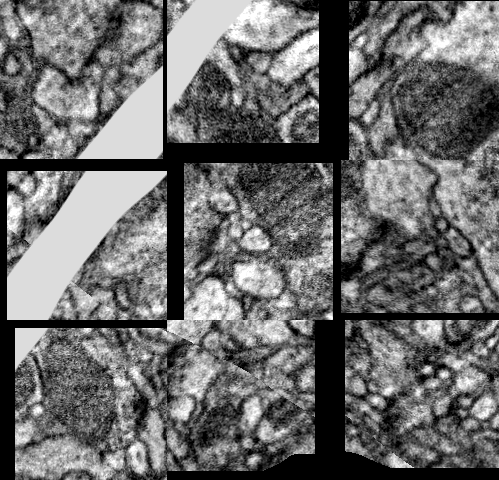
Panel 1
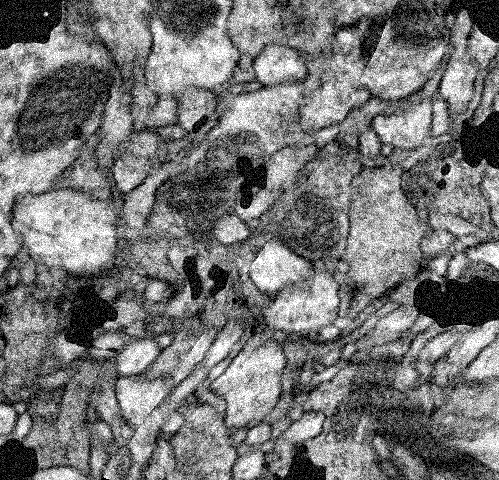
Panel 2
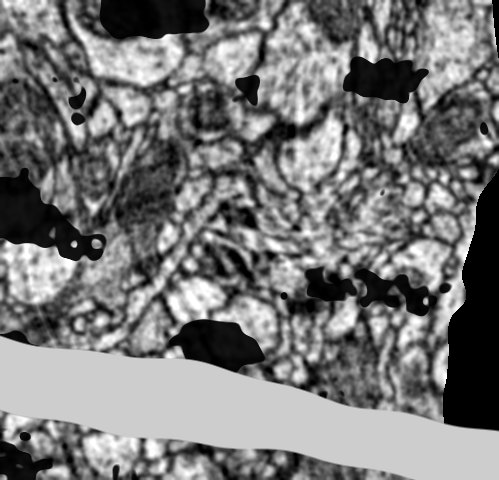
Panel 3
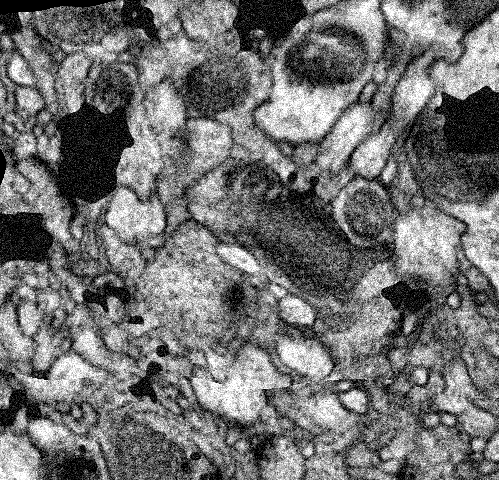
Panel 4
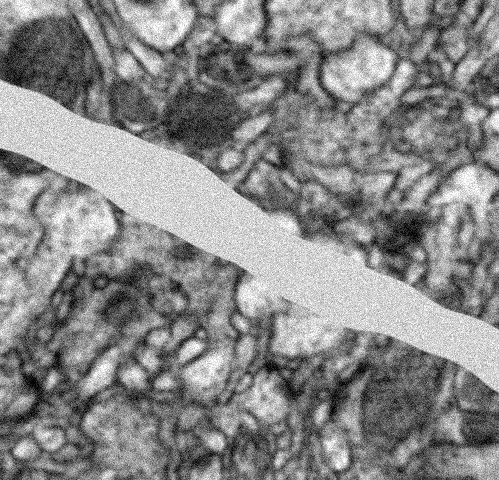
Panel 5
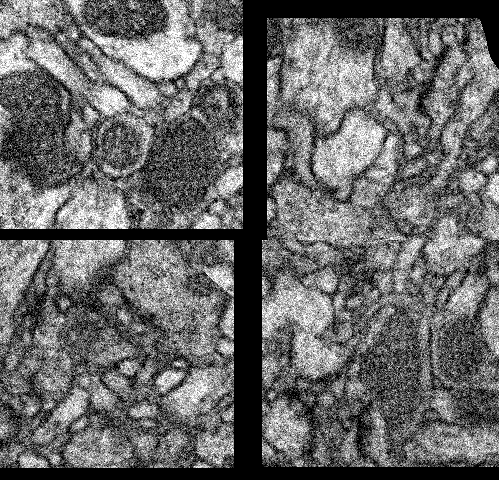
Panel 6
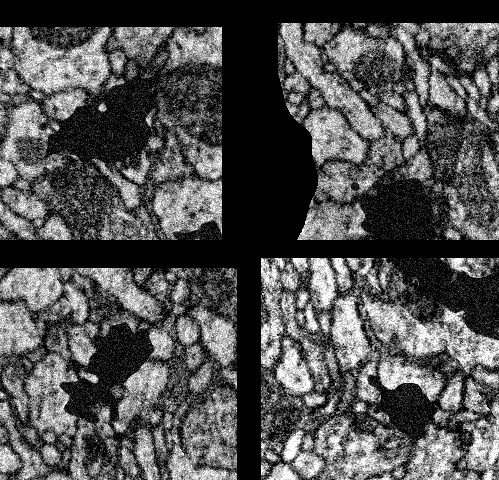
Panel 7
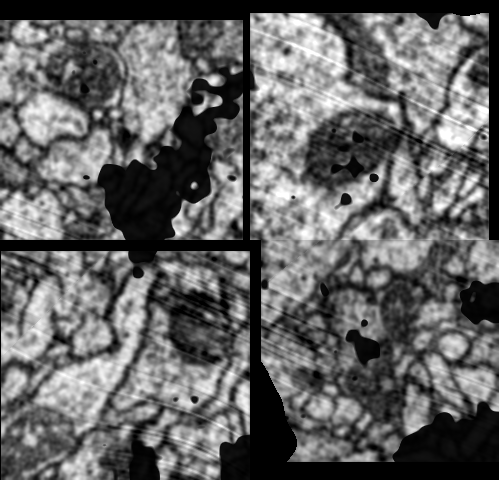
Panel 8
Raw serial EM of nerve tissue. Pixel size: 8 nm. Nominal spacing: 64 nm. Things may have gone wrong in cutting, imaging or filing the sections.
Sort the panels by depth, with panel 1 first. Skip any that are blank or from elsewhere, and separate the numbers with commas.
1, 4, 6, 5, 3, 7, 2, 8

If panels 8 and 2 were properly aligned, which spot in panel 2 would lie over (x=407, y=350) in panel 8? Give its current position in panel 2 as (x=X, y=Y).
(x=77, y=356)

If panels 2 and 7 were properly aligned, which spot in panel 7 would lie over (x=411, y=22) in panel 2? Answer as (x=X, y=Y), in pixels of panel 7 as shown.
(x=424, y=305)

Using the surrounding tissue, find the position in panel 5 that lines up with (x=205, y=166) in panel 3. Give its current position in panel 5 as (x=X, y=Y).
(x=256, y=109)

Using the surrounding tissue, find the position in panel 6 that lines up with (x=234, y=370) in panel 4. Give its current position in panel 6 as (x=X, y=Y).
(x=313, y=285)

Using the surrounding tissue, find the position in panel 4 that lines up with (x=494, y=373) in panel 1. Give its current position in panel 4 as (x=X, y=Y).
(x=498, y=413)

